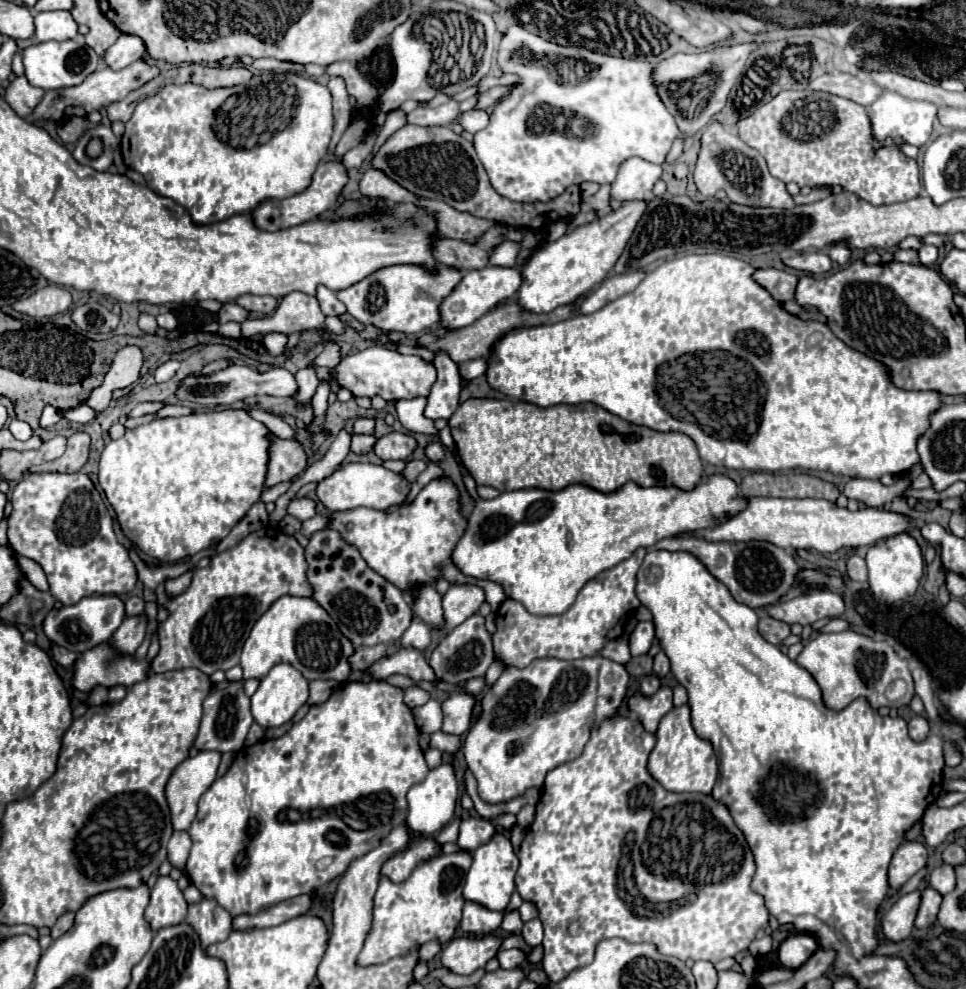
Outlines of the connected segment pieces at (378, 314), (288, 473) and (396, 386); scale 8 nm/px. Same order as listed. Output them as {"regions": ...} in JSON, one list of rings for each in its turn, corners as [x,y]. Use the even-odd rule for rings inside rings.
{"regions":[[[[437,262],[437,270],[429,274],[425,266],[385,266],[385,270],[377,270],[369,274],[369,278],[363,278],[361,282],[353,284],[351,288],[339,290],[337,298],[347,306],[347,312],[357,318],[363,324],[371,324],[383,332],[403,332],[403,334],[417,334],[423,330],[429,330],[441,322],[441,302],[455,290],[455,286],[461,282],[463,272],[461,270],[449,270],[449,266]]],[[[273,436],[265,486],[273,488],[275,484],[295,480],[305,468],[307,468],[307,454],[303,444],[297,440],[281,440]]],[[[371,346],[361,352],[343,356],[341,362],[329,370],[329,380],[339,388],[347,388],[355,398],[359,396],[381,396],[383,400],[401,400],[401,398],[415,398],[427,396],[429,388],[433,386],[437,374],[435,366],[421,360],[419,356],[405,356],[387,346]]]]}

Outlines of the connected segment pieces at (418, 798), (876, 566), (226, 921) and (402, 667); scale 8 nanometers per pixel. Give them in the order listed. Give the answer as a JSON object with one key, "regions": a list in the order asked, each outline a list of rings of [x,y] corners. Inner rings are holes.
{"regions":[[[[441,764],[439,768],[433,768],[421,784],[411,786],[411,790],[407,792],[407,800],[409,800],[407,822],[409,822],[409,828],[413,832],[419,832],[419,834],[439,832],[453,818],[457,798],[459,798],[459,780],[455,776],[453,766],[451,764]]],[[[897,534],[887,540],[873,544],[865,556],[869,570],[871,592],[885,600],[905,600],[919,588],[919,582],[925,572],[925,558],[917,540],[909,534]]],[[[213,898],[191,904],[185,922],[195,928],[203,948],[225,940],[233,932],[233,916],[219,902],[213,902]]],[[[401,648],[391,658],[379,660],[369,670],[369,674],[375,676],[375,678],[387,678],[391,674],[405,674],[405,676],[417,680],[417,682],[421,682],[421,680],[427,680],[427,682],[439,680],[433,674],[433,668],[429,666],[425,654],[421,650],[409,650],[409,648]]]]}

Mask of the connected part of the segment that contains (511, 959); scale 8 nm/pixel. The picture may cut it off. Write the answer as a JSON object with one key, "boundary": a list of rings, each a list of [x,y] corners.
{"boundary":[[[517,948],[513,950],[501,950],[499,952],[499,964],[501,968],[515,968],[515,966],[521,966],[525,960],[525,954]]]}

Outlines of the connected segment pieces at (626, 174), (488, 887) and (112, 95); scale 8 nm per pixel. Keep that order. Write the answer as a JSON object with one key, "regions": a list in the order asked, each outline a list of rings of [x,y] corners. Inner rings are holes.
{"regions":[[[[629,158],[621,164],[615,182],[611,184],[611,196],[619,202],[635,198],[651,198],[653,184],[661,178],[661,166],[645,162],[641,158]]],[[[495,834],[487,844],[479,846],[473,852],[473,864],[471,864],[471,870],[467,874],[467,884],[463,890],[465,900],[479,902],[489,910],[503,912],[511,900],[513,890],[515,890],[517,868],[519,868],[519,860],[517,860],[517,854],[511,846],[511,840],[503,834]]],[[[137,60],[133,64],[129,64],[123,70],[109,70],[109,66],[103,66],[101,70],[95,70],[93,74],[89,74],[89,78],[85,78],[85,82],[71,86],[71,88],[61,88],[61,90],[47,90],[41,104],[35,108],[33,118],[35,120],[53,120],[53,122],[61,122],[67,120],[69,116],[87,116],[91,110],[99,110],[101,106],[109,106],[121,98],[125,98],[129,92],[145,86],[145,82],[157,78],[157,74],[161,74],[161,70],[155,64],[149,64],[145,60]]]]}

